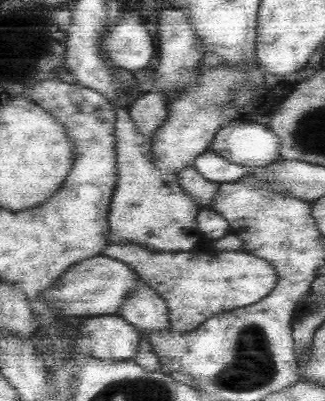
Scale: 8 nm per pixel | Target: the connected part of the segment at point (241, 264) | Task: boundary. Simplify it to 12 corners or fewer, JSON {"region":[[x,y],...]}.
{"region":[[109,244],[165,298],[169,330],[189,334],[221,310],[275,290],[249,252],[153,252]]}

